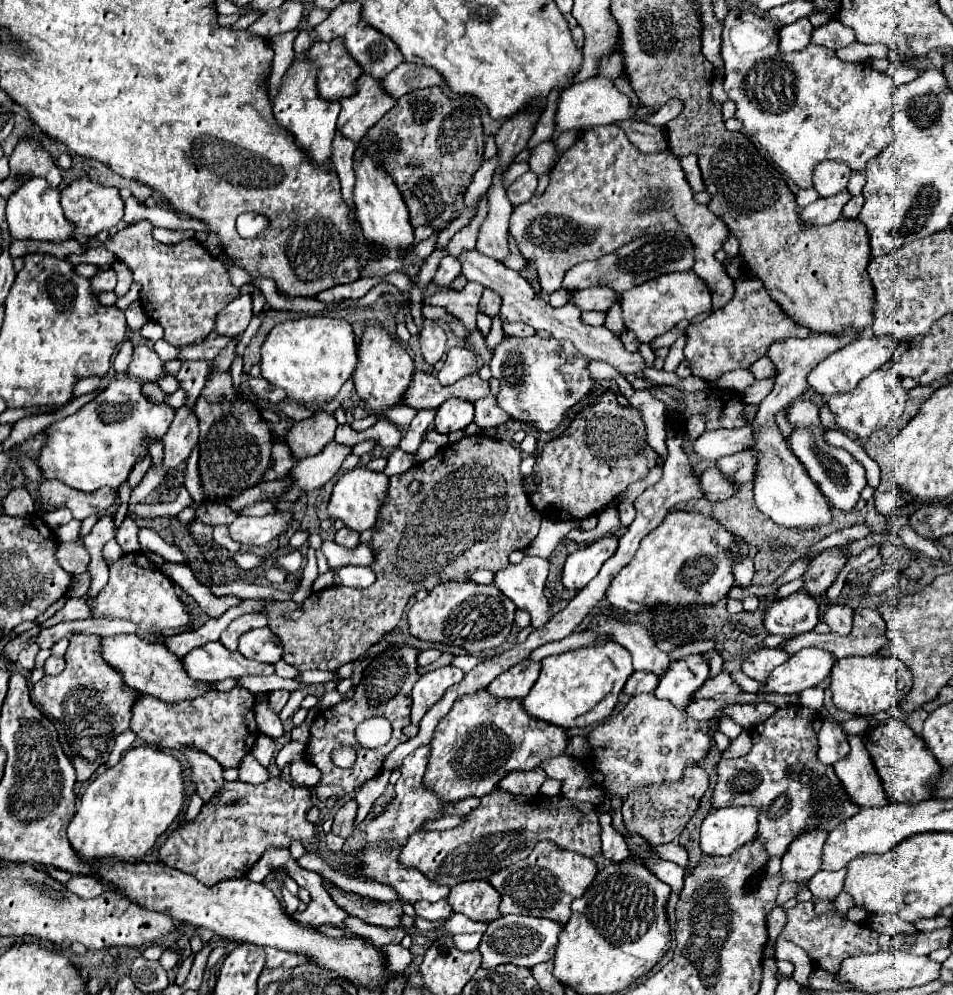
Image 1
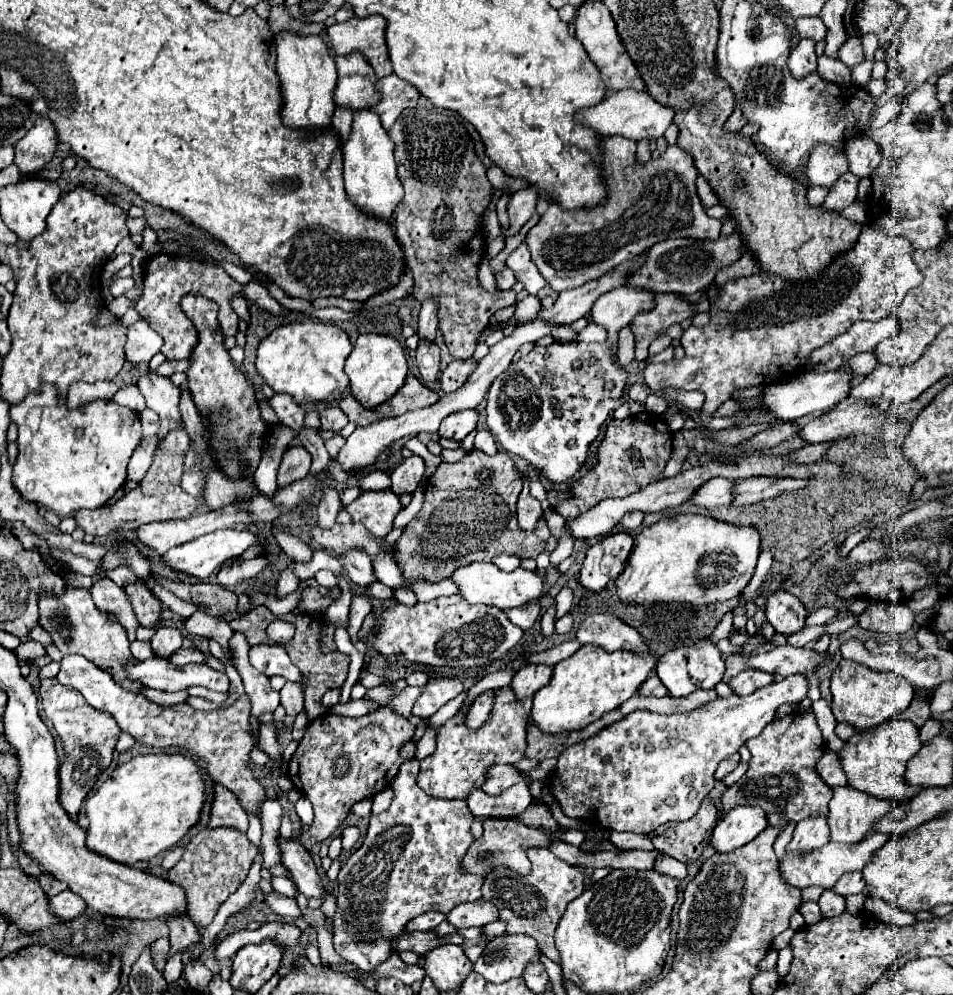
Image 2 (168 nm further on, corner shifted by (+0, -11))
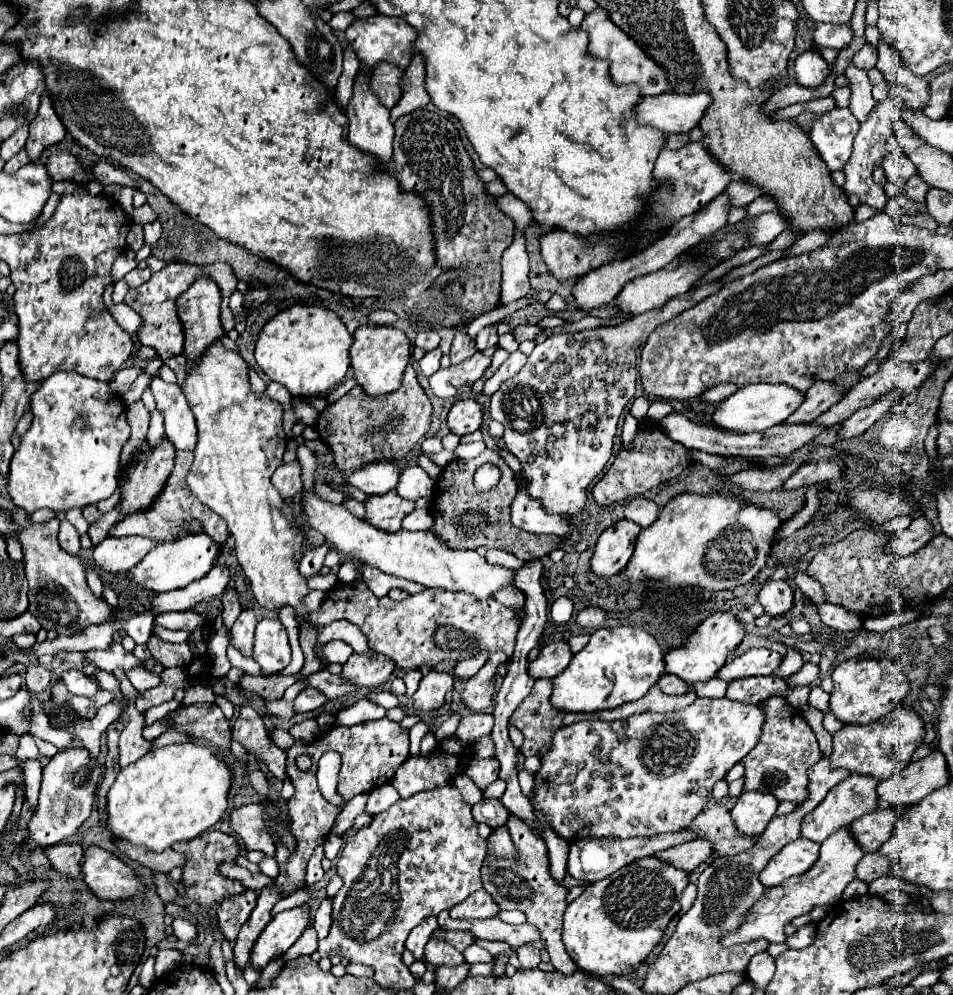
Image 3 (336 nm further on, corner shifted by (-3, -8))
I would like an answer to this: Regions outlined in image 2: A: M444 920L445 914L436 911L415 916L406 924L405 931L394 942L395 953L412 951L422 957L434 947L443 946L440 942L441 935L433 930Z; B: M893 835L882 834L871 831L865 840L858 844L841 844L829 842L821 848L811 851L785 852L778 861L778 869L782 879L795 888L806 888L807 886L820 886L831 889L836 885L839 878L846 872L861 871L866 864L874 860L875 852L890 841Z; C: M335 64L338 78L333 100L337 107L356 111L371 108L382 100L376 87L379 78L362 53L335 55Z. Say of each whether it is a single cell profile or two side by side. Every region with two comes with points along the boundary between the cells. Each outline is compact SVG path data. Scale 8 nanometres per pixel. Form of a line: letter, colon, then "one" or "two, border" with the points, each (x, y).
A: two, border (405, 931), (419, 930), (432, 931)
B: one
C: one

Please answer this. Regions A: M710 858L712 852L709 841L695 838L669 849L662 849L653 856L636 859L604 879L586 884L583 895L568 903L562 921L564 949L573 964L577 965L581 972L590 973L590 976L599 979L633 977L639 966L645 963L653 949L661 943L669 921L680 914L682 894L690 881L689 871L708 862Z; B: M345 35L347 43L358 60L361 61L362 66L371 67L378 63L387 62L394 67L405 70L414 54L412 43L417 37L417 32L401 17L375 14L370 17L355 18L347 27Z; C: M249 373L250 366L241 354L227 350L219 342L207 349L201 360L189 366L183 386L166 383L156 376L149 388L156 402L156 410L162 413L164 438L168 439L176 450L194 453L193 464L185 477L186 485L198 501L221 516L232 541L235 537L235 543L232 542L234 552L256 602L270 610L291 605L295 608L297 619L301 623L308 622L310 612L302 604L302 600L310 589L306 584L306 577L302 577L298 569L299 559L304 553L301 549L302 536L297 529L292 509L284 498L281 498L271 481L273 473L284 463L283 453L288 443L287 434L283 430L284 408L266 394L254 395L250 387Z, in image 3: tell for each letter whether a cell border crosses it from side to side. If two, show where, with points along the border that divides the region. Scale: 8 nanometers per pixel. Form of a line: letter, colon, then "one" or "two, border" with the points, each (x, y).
A: two, border (651, 856), (670, 864), (688, 872)
B: one
C: two, border (182, 386), (181, 389), (184, 397), (193, 413), (197, 432), (192, 452)

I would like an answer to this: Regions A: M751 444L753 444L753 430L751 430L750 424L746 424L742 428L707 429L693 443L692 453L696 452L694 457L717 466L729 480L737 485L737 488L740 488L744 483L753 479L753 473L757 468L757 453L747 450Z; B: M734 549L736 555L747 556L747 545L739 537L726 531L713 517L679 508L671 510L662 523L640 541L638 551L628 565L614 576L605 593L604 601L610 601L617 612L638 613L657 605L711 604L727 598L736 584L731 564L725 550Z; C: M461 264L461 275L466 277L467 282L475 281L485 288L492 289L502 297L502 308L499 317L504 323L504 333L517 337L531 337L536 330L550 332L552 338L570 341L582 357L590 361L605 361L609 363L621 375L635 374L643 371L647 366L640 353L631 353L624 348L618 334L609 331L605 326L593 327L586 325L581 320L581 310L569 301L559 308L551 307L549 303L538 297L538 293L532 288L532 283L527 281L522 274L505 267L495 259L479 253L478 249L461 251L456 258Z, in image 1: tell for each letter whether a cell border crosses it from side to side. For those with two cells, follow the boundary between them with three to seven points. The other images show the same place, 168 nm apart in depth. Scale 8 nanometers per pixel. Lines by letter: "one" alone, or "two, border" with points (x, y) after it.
A: two, border (746, 450), (742, 449), (720, 456), (712, 463)
B: one
C: two, border (504, 324), (511, 321), (522, 321), (529, 324), (535, 330)

